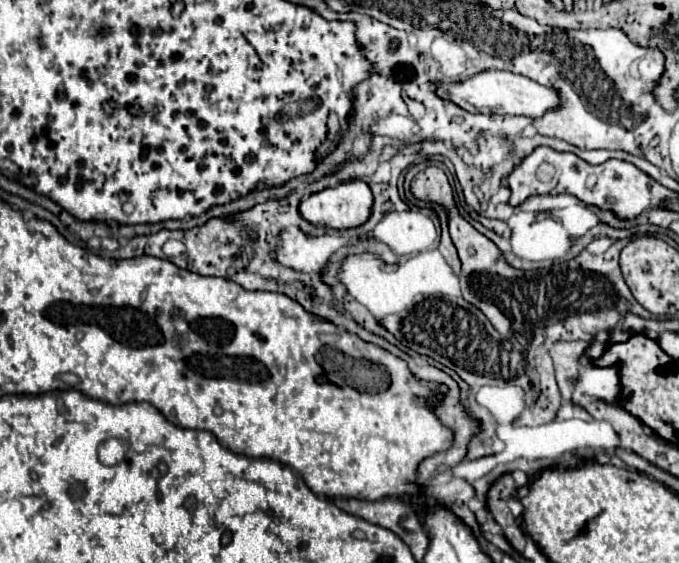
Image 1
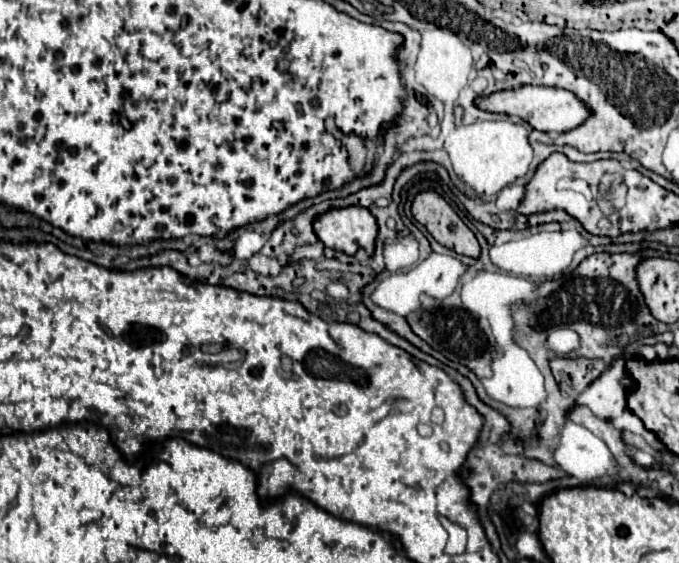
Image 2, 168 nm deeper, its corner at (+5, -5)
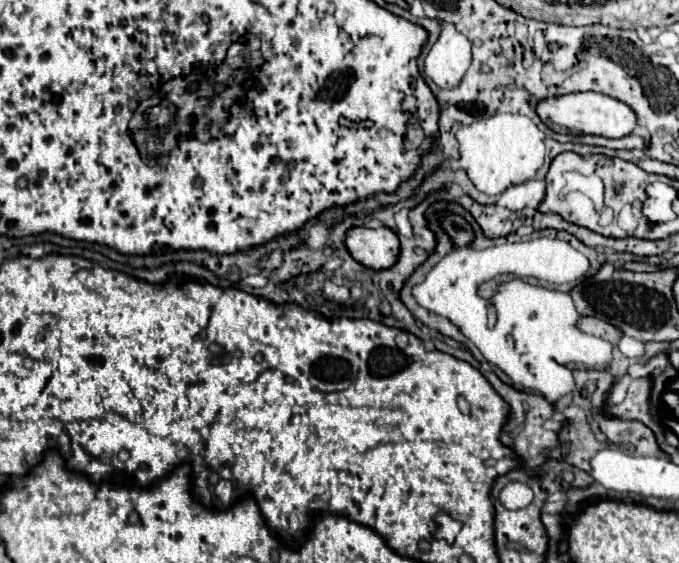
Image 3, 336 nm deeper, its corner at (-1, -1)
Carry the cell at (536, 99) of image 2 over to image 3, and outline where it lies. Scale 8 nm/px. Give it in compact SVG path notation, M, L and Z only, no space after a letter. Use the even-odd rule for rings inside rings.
M594 91L540 99L540 103L536 103L536 113L542 119L542 123L556 133L572 133L572 135L590 133L590 135L604 135L604 137L624 137L632 133L636 127L636 115L628 105Z

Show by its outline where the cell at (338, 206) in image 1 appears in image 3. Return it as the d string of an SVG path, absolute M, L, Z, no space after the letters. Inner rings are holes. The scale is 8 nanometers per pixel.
M352 227L346 233L346 249L348 253L362 265L372 269L388 269L396 263L398 257L398 235L388 227L366 229Z

